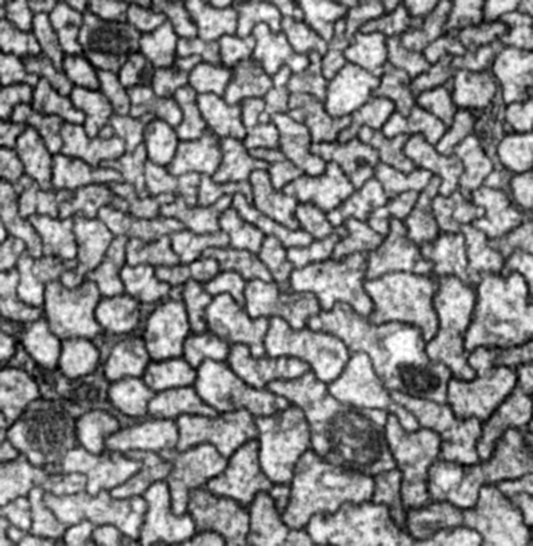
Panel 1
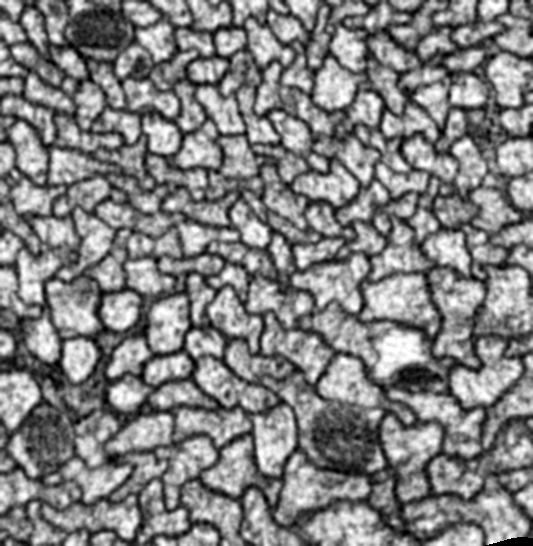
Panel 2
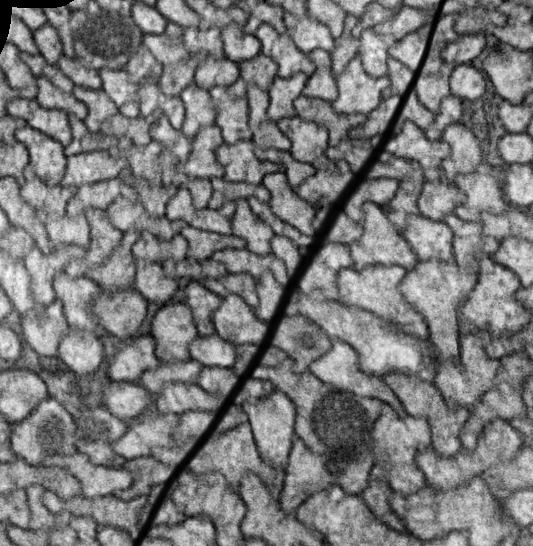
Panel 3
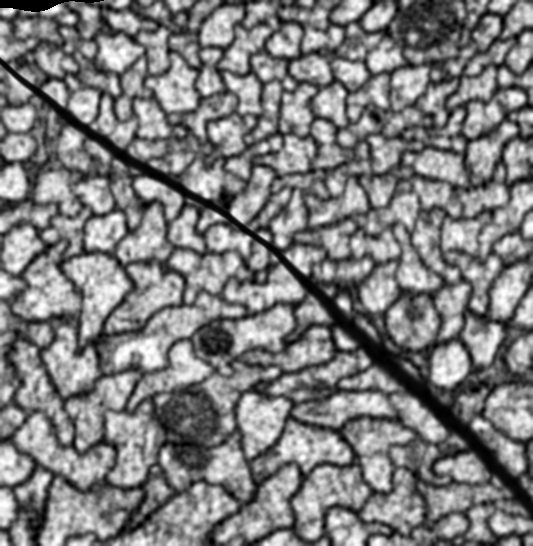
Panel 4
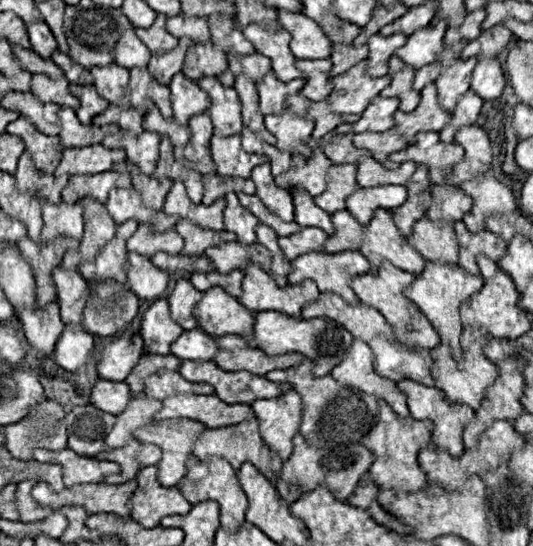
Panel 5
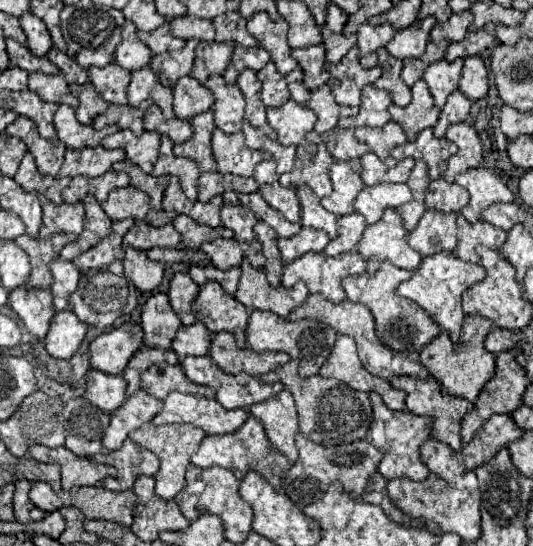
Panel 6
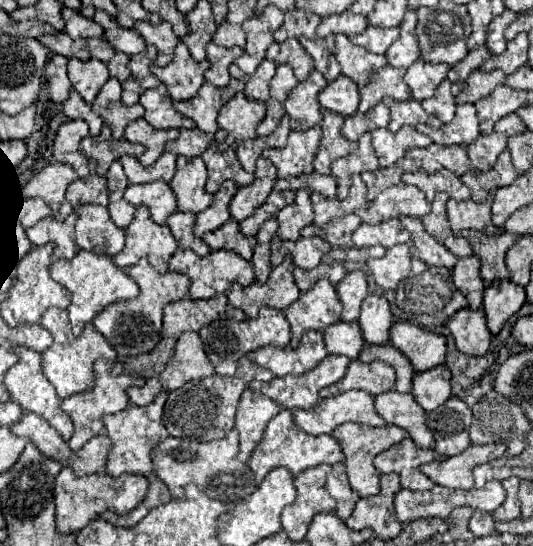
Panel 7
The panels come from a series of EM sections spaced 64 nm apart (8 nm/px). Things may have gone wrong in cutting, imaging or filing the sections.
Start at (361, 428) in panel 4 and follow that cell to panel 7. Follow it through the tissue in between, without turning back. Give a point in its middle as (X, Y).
(359, 444)

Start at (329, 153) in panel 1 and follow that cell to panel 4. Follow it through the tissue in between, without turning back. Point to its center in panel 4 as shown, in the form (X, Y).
(181, 153)

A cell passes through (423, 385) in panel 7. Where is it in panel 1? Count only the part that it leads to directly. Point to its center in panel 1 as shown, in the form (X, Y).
(131, 396)

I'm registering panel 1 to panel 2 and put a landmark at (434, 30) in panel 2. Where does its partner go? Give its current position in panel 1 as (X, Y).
(444, 29)

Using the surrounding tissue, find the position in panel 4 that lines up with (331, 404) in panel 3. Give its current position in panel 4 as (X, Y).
(194, 404)

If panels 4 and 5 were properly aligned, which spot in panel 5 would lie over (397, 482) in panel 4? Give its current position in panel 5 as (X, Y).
(156, 478)

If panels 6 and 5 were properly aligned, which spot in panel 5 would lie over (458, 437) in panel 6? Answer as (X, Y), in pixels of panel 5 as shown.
(459, 440)

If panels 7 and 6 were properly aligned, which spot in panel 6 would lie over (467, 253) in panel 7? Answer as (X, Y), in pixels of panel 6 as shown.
(65, 253)

